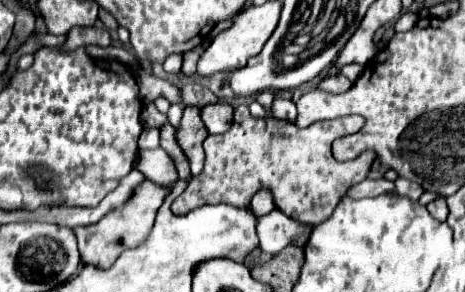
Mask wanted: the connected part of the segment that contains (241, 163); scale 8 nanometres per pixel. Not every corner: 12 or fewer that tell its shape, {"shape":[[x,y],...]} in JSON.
{"shape":[[234,110],[172,212],[270,190],[300,222],[332,216],[376,158],[332,156],[362,116],[290,122]]}

